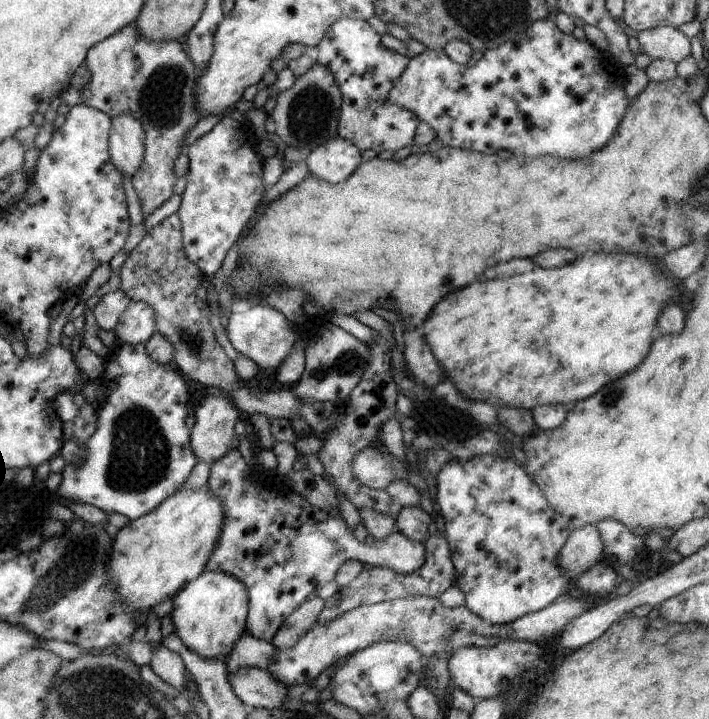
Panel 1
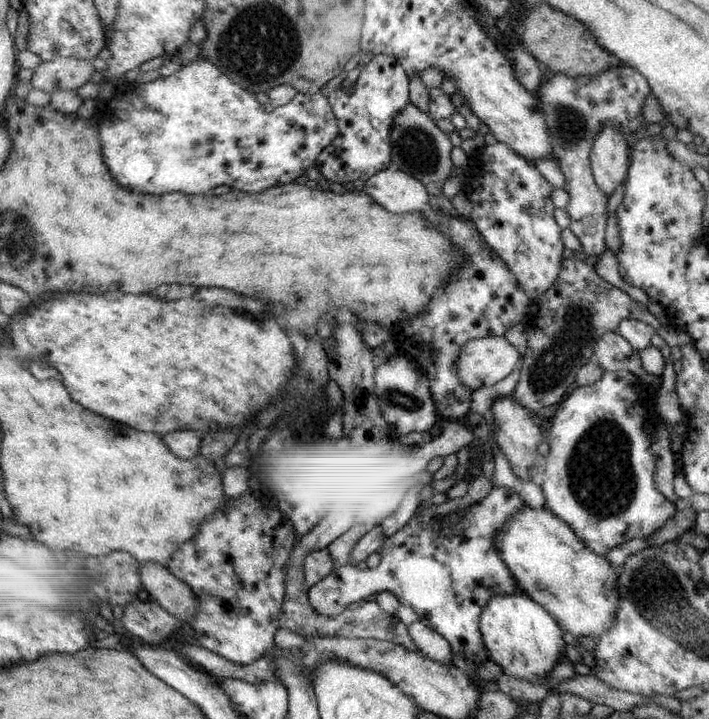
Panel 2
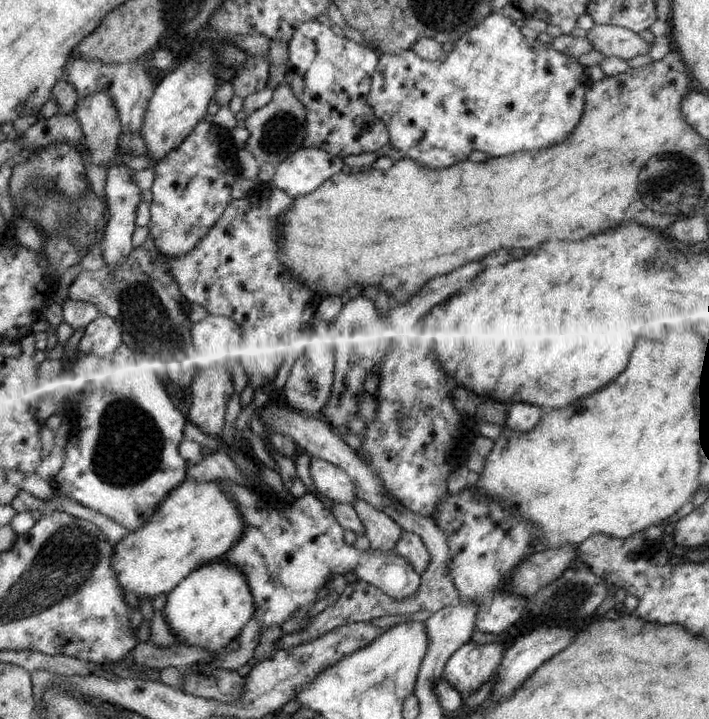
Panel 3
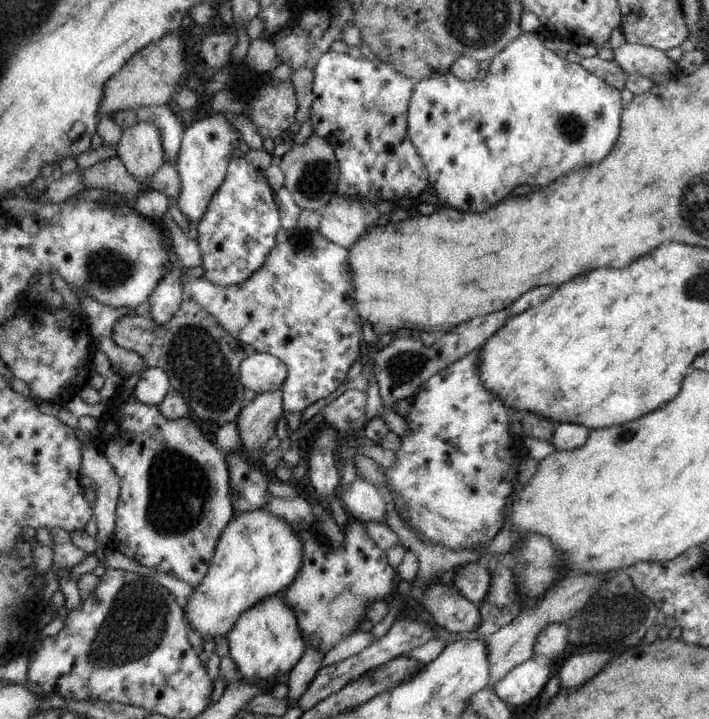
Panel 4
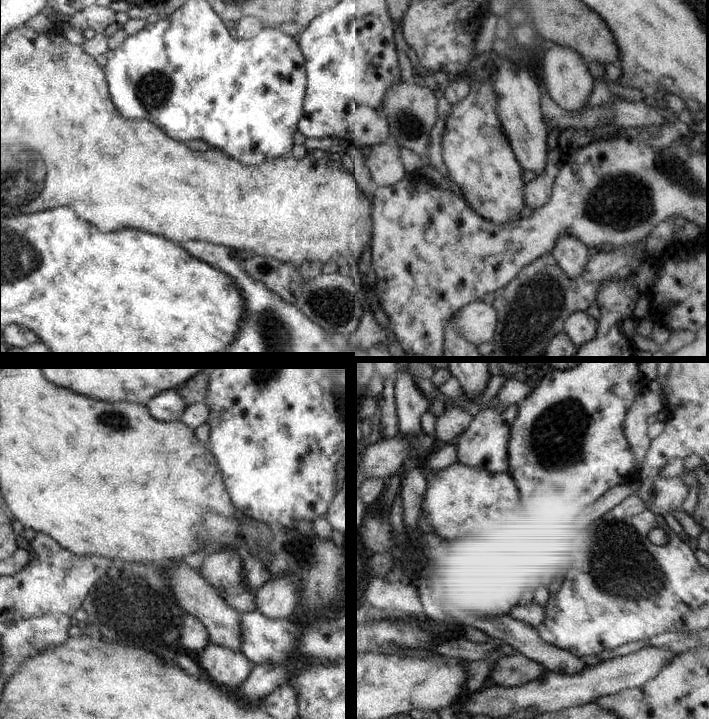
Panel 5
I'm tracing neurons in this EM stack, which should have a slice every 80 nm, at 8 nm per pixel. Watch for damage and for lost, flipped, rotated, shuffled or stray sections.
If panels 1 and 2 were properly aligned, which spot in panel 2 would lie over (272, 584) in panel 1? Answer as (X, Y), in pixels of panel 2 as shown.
(460, 613)

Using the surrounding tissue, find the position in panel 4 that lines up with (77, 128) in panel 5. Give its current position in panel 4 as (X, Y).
(649, 163)

